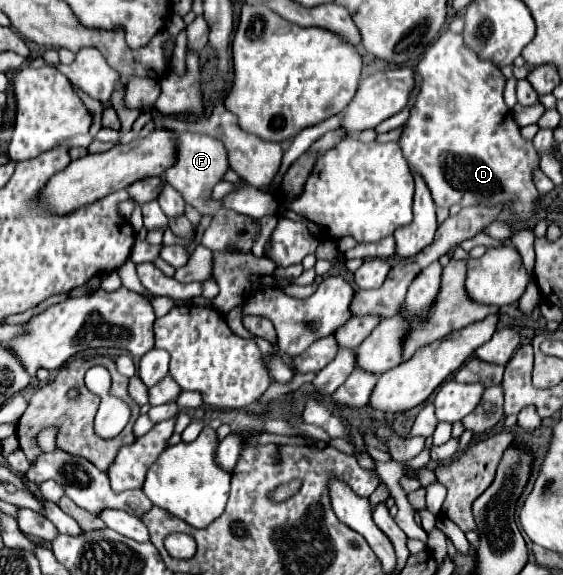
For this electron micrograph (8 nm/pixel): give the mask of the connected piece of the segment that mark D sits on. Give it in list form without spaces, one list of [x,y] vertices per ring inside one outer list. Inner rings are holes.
[[[445,29],[439,39],[435,39],[423,59],[417,65],[421,75],[421,89],[415,105],[411,107],[409,119],[401,127],[399,145],[413,173],[421,175],[431,191],[433,203],[437,207],[449,209],[453,203],[461,207],[471,205],[495,205],[497,201],[507,203],[515,213],[515,223],[525,225],[535,209],[533,201],[539,197],[531,171],[539,165],[537,151],[531,141],[525,141],[519,133],[511,109],[503,101],[503,73],[493,61],[481,59],[463,41],[463,33],[453,33]]]

